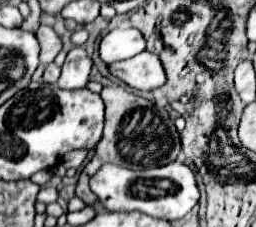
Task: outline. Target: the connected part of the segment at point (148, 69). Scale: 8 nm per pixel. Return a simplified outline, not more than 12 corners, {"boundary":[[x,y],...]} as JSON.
{"boundary":[[144,51],[108,65],[110,73],[136,91],[164,85],[156,53]]}

